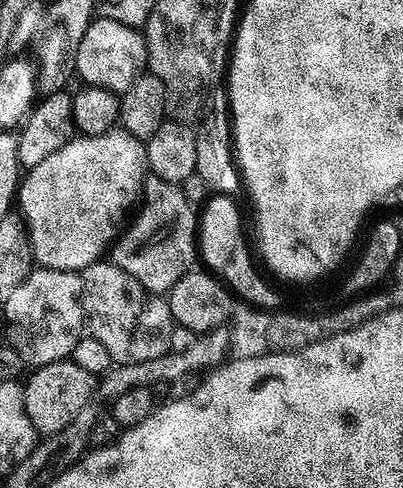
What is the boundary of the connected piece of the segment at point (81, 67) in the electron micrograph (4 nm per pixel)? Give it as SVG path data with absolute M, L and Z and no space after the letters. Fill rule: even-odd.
M106 16L95 18L87 26L87 34L83 34L83 42L79 42L72 67L90 88L102 88L118 94L125 92L146 67L145 37L138 29L123 26Z

